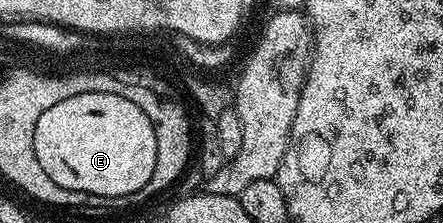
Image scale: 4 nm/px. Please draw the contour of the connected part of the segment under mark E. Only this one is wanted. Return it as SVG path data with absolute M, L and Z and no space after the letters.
M119 91L74 95L60 103L60 121L52 121L51 111L42 111L37 126L34 127L34 151L47 175L59 186L73 191L86 191L96 198L100 196L126 196L136 192L154 175L156 166L156 140L154 127L146 119L146 111L138 103L130 103Z

